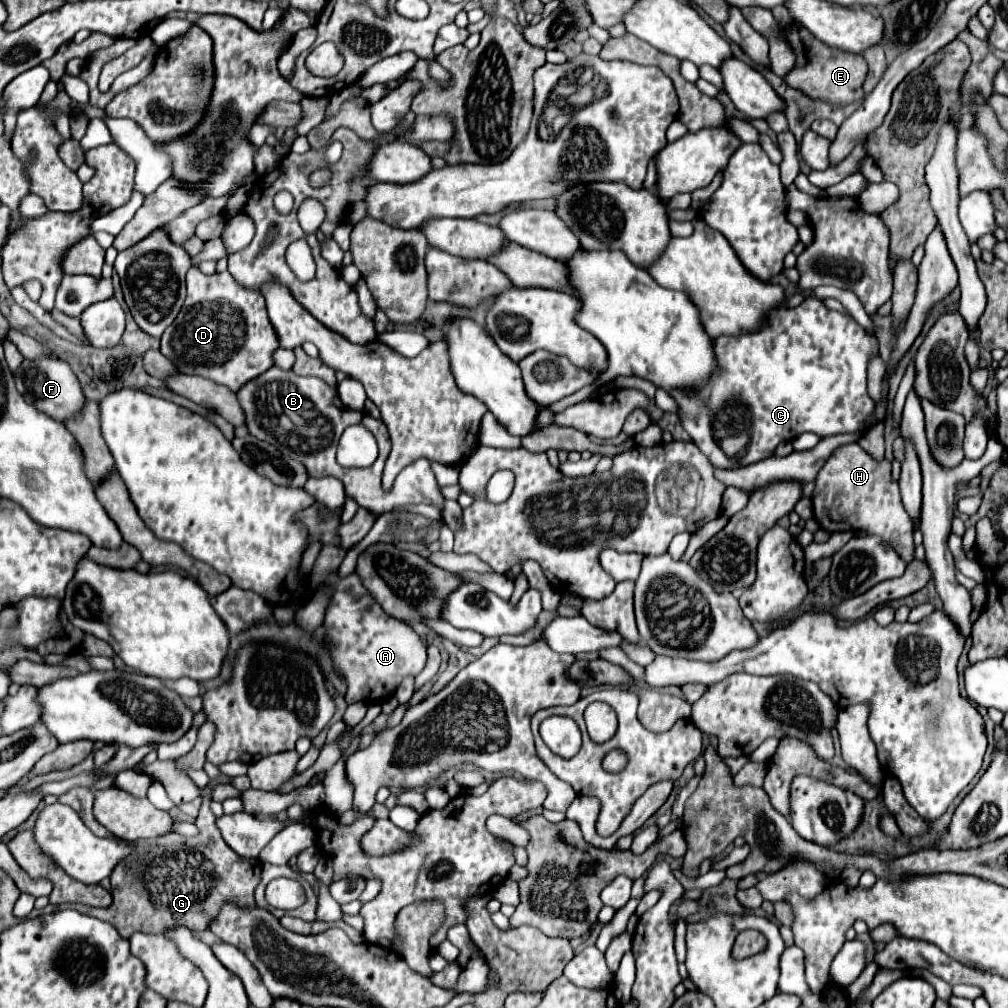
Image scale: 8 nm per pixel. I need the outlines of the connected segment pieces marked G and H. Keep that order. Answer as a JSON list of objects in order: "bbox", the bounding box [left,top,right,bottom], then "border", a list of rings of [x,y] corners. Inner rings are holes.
[{"bbox":[71,774,261,938],"border":[[[221,774],[205,786],[201,818],[195,822],[201,830],[199,836],[187,838],[181,834],[163,834],[149,840],[137,840],[135,854],[125,858],[131,862],[115,866],[111,874],[113,904],[103,910],[81,904],[71,904],[72,908],[82,914],[111,922],[123,938],[131,938],[135,932],[157,934],[165,928],[181,924],[187,928],[205,930],[225,902],[255,906],[253,890],[261,882],[261,862],[255,858],[239,858],[221,840],[215,828],[215,816],[209,808],[211,790],[217,784],[231,784],[231,776]]]},{"bbox":[813,444,915,564],"border":[[[847,444],[831,454],[831,458],[817,474],[815,482],[817,486],[813,494],[813,512],[823,530],[867,530],[869,534],[881,536],[889,546],[893,546],[907,564],[913,562],[915,524],[901,504],[899,486],[891,478],[891,464],[887,460],[877,462],[859,444]],[[839,510],[843,512],[843,516]]]}]

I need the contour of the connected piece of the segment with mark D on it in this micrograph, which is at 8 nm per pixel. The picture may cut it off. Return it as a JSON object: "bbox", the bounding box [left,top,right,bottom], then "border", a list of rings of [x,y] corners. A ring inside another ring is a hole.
{"bbox":[161,266,279,392],"border":[[[197,266],[187,272],[187,298],[175,322],[161,336],[161,354],[167,356],[183,374],[197,374],[237,392],[245,382],[257,378],[273,366],[273,352],[279,348],[279,338],[269,322],[265,300],[259,290],[239,286],[229,272],[205,276]]]}

